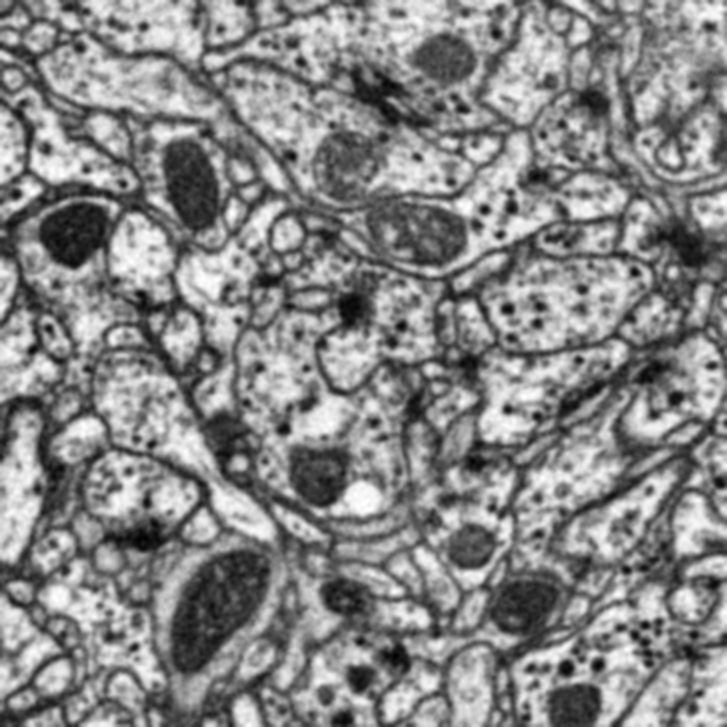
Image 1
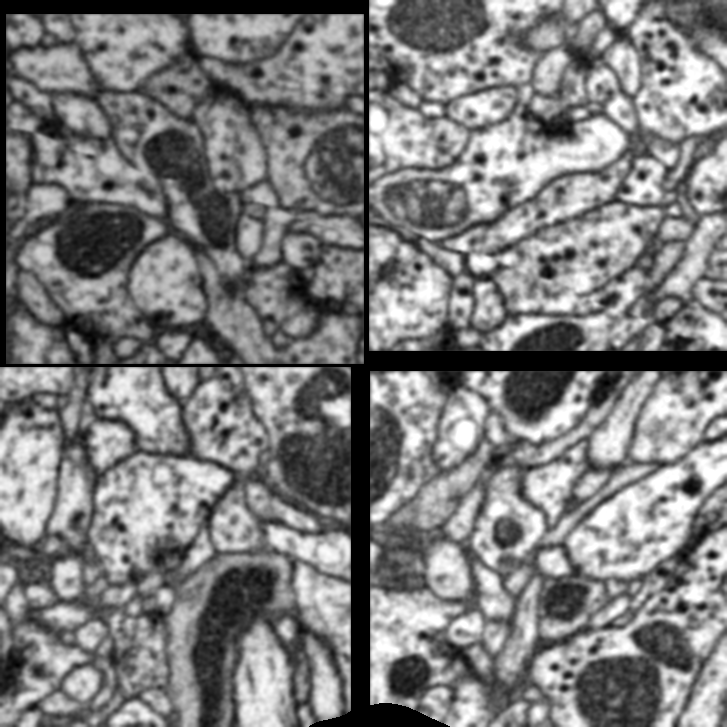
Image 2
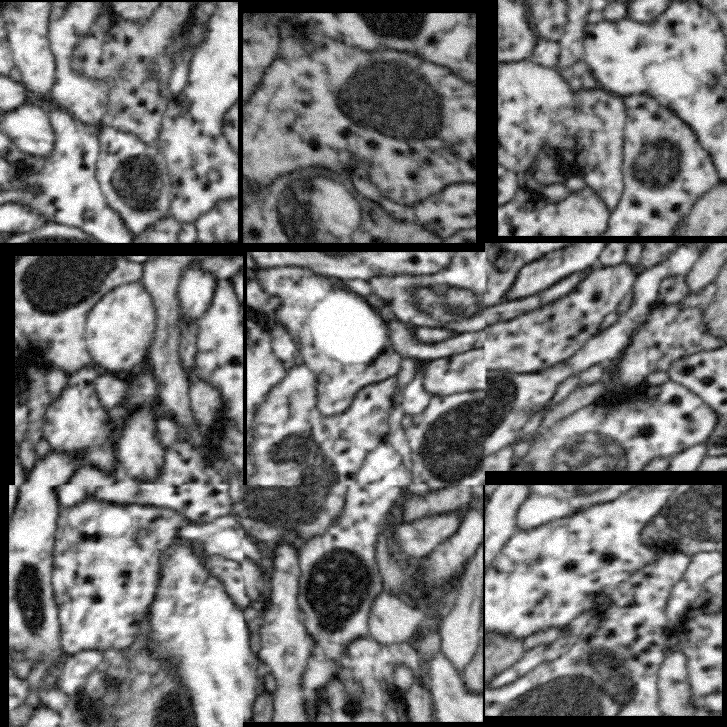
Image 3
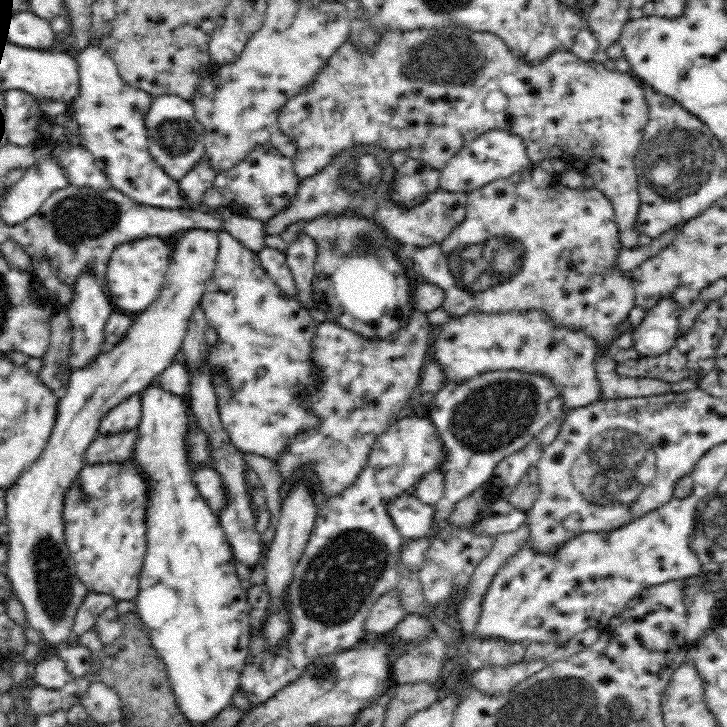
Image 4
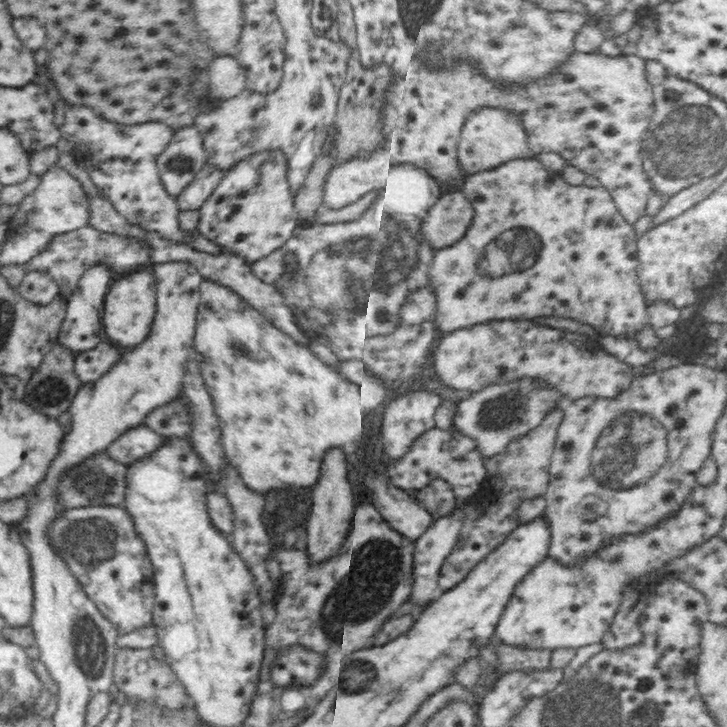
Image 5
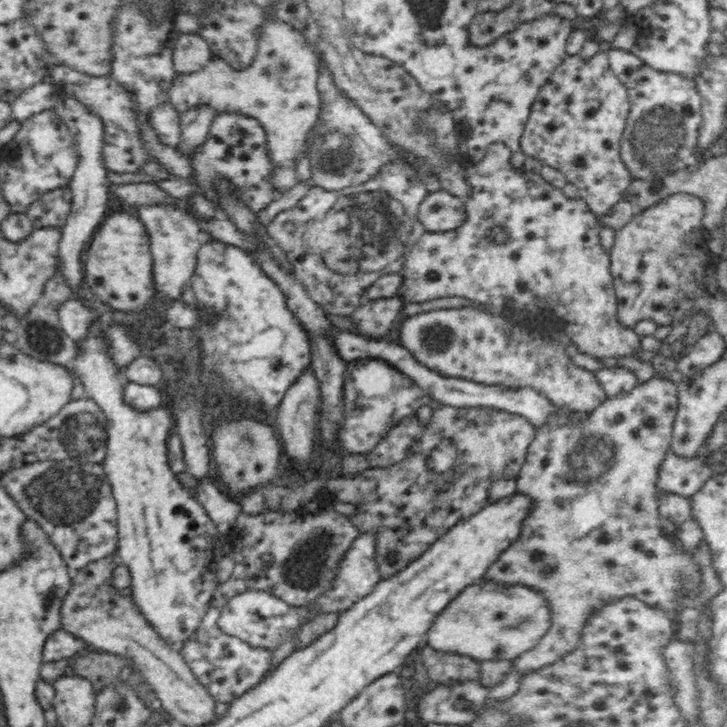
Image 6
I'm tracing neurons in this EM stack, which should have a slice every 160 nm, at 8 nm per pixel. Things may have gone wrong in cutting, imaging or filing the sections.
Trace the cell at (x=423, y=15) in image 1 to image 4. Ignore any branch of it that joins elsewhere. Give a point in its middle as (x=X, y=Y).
(x=421, y=93)

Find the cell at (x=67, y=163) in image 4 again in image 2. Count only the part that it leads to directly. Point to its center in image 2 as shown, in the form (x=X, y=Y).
(x=43, y=200)

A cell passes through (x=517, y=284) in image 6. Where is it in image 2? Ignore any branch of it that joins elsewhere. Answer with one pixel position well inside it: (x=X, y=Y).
(x=505, y=166)

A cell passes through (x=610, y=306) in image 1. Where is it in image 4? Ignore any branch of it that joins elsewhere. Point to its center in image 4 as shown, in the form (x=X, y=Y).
(x=529, y=342)

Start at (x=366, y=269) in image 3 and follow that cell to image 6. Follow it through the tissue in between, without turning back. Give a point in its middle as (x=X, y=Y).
(x=442, y=213)

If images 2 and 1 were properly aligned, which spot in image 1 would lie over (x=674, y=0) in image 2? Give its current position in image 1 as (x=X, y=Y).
(x=680, y=45)

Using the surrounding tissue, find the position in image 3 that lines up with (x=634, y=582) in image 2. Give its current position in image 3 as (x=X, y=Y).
(x=563, y=606)

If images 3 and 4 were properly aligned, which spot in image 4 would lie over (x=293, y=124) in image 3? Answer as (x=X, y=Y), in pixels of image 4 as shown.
(x=345, y=87)

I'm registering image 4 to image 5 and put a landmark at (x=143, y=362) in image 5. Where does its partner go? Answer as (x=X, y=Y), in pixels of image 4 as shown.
(x=148, y=337)

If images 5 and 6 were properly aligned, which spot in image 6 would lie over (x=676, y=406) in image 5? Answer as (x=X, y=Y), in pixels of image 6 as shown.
(x=640, y=411)

